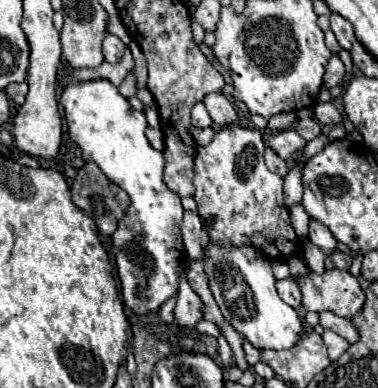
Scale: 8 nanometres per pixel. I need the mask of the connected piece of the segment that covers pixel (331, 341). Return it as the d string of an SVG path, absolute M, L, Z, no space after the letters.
M330 329L324 331L322 339L324 339L326 347L328 347L328 357L330 357L330 361L336 361L336 359L350 347L350 343L348 343L346 339L338 337L338 335L336 335L334 331L330 331Z

